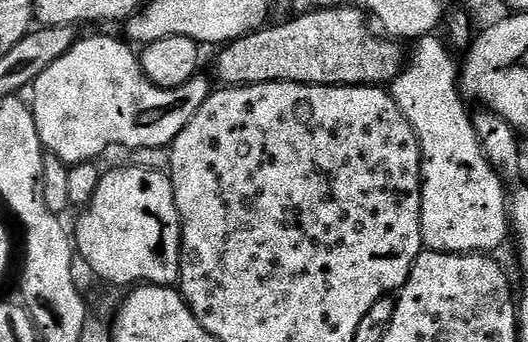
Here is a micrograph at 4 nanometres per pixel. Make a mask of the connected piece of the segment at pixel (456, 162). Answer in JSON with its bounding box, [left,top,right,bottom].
[390,34,510,254]

